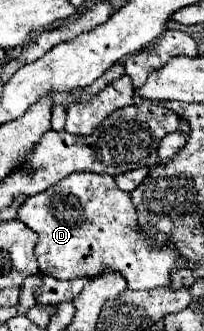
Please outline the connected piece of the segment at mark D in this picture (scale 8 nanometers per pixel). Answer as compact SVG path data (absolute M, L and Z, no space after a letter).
M73 173L47 191L29 197L19 209L17 219L23 221L29 229L39 235L39 243L35 247L35 257L39 261L39 269L45 275L55 279L75 279L81 275L101 275L107 269L121 273L129 285L129 289L155 289L165 287L169 283L171 269L179 267L177 249L169 247L147 247L143 239L135 233L137 213L129 193L117 189L115 179L111 175L95 175L95 173Z

